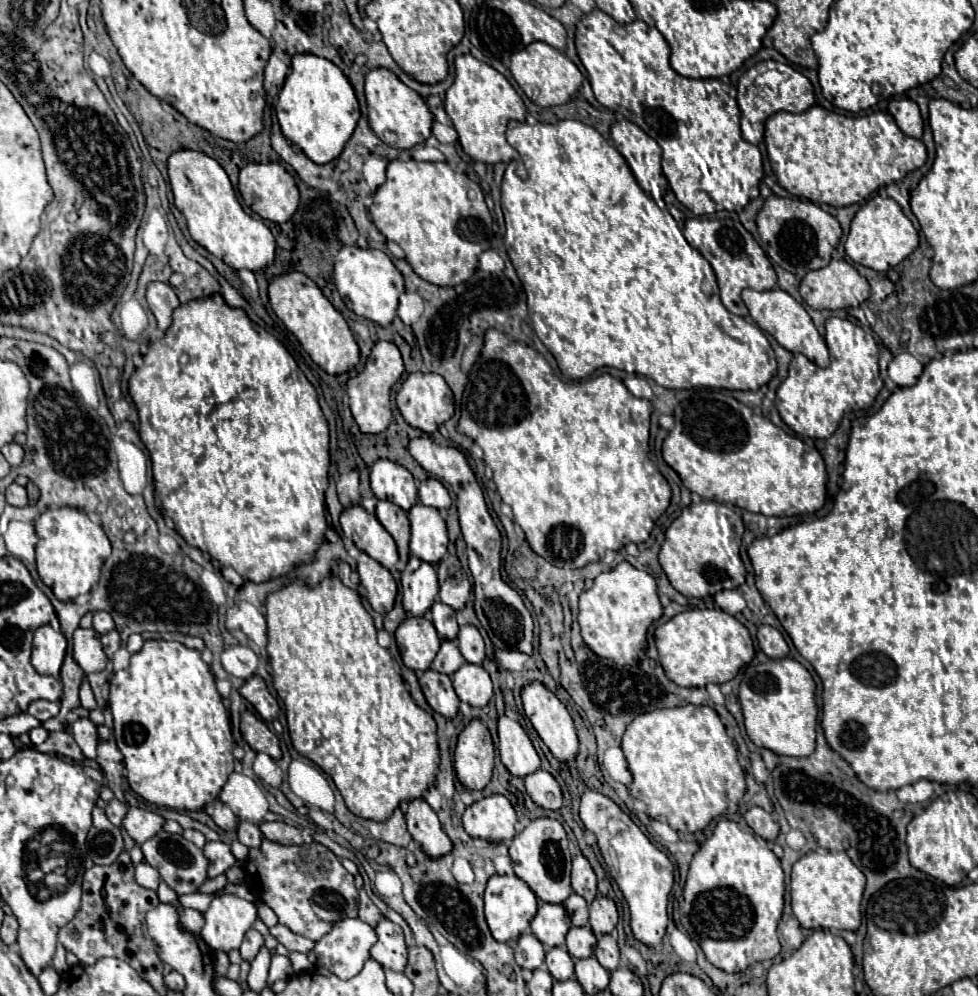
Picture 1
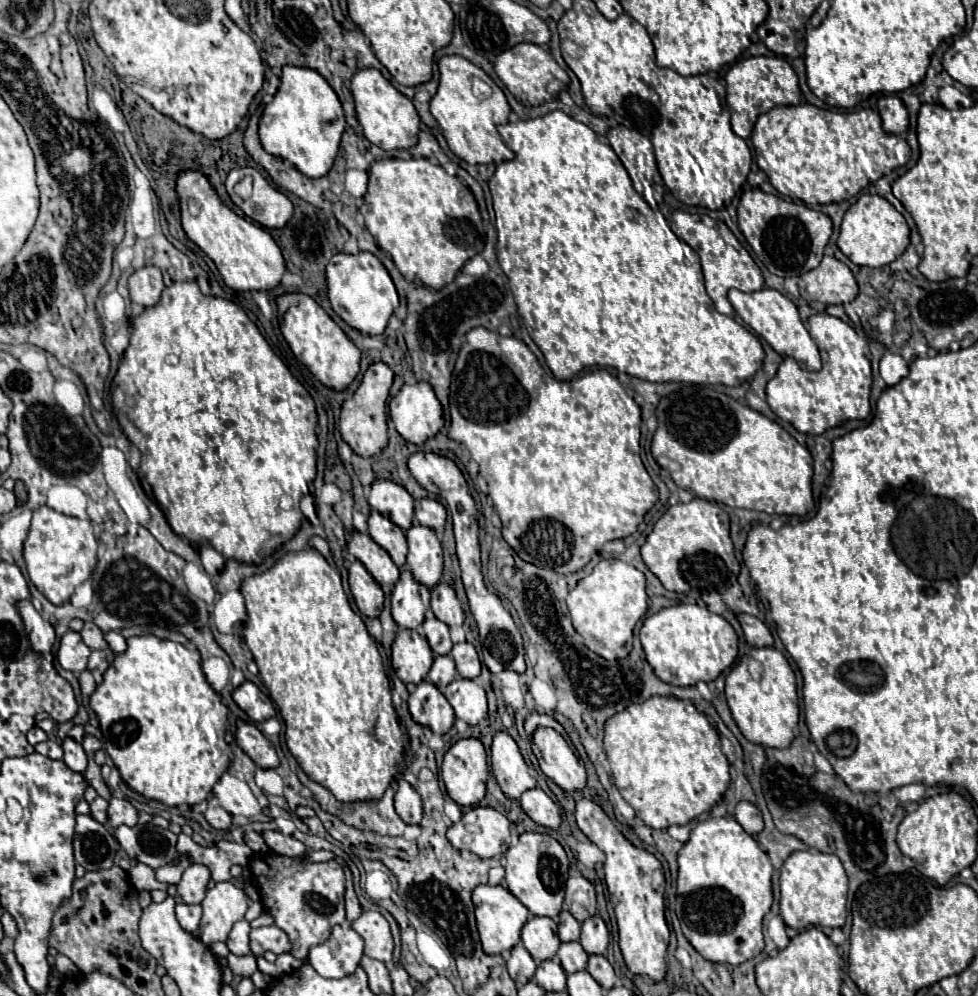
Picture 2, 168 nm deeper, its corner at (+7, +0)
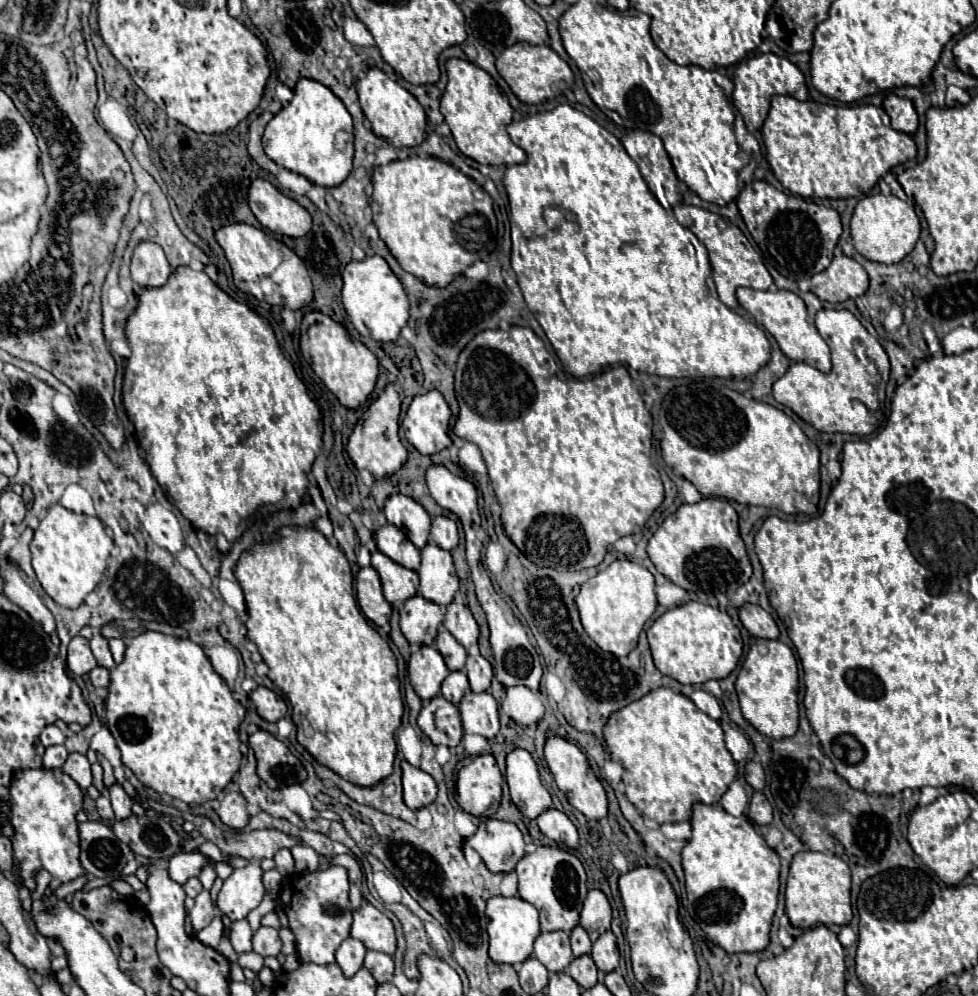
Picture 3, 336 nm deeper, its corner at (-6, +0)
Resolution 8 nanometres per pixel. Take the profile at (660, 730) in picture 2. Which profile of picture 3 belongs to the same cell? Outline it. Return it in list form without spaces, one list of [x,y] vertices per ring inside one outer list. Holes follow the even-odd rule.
[[[667,687],[653,689],[647,693],[647,697],[633,701],[631,705],[619,709],[619,713],[613,713],[603,729],[603,735],[611,759],[621,763],[625,769],[623,783],[629,801],[641,815],[657,821],[659,825],[689,821],[695,803],[715,805],[737,775],[735,761],[723,741],[723,729],[719,721],[699,711],[689,697],[677,695]]]

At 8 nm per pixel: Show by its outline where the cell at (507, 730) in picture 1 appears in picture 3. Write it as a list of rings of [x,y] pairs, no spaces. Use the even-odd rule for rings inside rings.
[[[515,747],[507,755],[507,785],[511,791],[511,801],[519,807],[519,811],[531,819],[535,819],[541,811],[553,805],[549,791],[541,783],[537,763],[531,753]]]

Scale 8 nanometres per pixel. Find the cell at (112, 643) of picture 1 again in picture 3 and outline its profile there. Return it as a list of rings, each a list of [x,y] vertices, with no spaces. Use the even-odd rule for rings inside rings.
[[[95,667],[95,669],[89,673],[89,677],[91,677],[91,683],[93,683],[97,689],[109,685],[109,671],[107,671],[105,667]]]

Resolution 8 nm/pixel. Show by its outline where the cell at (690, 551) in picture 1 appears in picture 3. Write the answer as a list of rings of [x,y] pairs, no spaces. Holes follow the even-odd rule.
[[[719,497],[701,499],[695,505],[681,505],[669,515],[647,543],[655,569],[685,591],[713,591],[717,597],[735,591],[751,577],[751,563],[739,535],[735,509]]]

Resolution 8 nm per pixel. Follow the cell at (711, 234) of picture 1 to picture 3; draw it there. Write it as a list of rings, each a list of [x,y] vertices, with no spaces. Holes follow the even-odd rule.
[[[677,205],[675,217],[683,227],[693,231],[697,235],[697,239],[707,247],[709,259],[711,259],[711,269],[713,269],[713,281],[717,285],[719,299],[727,307],[731,307],[731,309],[739,307],[737,297],[735,297],[737,287],[751,287],[751,289],[765,291],[773,285],[773,277],[769,275],[763,259],[759,257],[759,253],[753,247],[749,247],[751,245],[749,239],[741,233],[741,229],[735,223],[725,221],[723,217],[719,217],[715,213],[701,209],[701,207],[693,207],[693,205]]]

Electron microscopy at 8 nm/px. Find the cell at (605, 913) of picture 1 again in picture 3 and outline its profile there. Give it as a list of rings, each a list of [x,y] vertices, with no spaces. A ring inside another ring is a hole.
[[[605,931],[603,935],[599,935],[599,939],[593,943],[593,949],[591,949],[591,957],[597,965],[597,969],[601,973],[607,973],[607,971],[613,971],[619,963],[619,951],[617,951],[617,943],[615,943],[615,935],[613,931]]]

